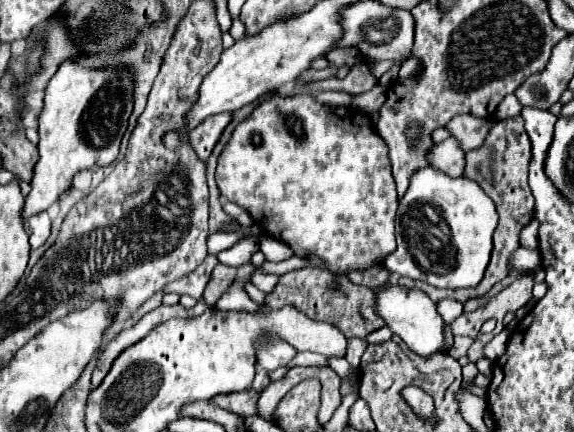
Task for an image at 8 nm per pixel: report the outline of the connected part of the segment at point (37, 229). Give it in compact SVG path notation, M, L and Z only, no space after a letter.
M35 214L25 220L25 232L29 236L31 250L43 246L51 234L51 220L47 214Z

